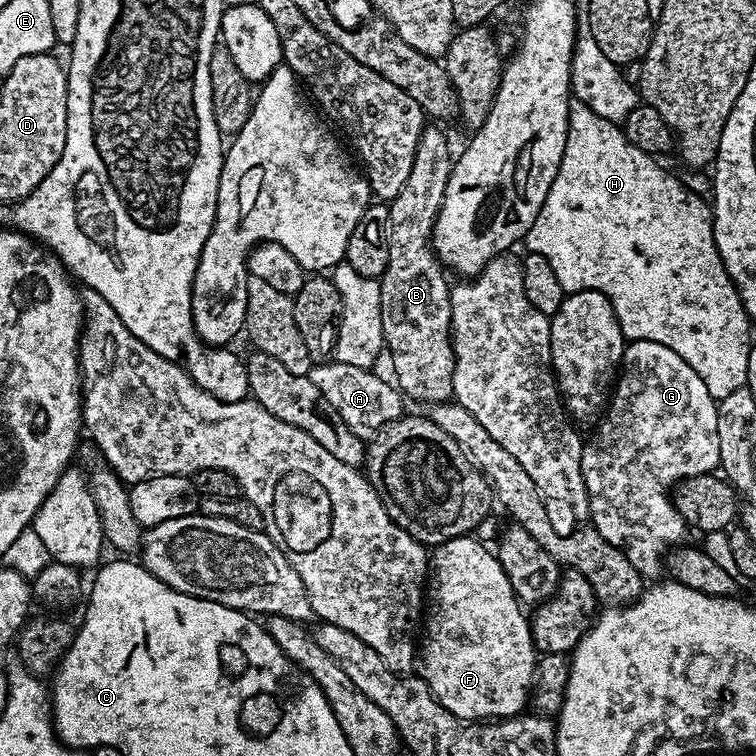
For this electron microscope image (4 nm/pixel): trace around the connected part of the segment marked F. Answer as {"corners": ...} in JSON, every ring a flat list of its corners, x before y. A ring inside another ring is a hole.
{"corners":[[472,534,455,536,453,540,447,540,445,544,437,544,430,552,430,599,426,604,426,624,432,629,428,632,428,641,423,641,422,655,419,657,418,672,424,681,428,684,428,689,434,693,436,700,450,714,454,714,459,720,469,722,491,722,493,720,502,720,509,716,518,716,525,711,526,705,530,700,530,689,532,687,532,678,536,675,536,662,538,653,536,647,532,645,532,625,529,617,524,616,525,609,519,600,516,599,514,590,506,578,506,574,500,565,500,559,496,557,495,551,485,541]]}

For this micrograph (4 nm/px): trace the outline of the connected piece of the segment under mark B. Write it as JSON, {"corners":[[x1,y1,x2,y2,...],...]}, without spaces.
{"corners":[[432,126,425,127,424,132,420,135,418,146,414,150,414,166,410,166,410,178,406,178,406,186,402,186,402,190,398,190,396,197,388,204,388,245,390,246,390,262,386,262,386,270,383,276,379,277,381,286,381,316,382,316,382,330,384,331,384,345,387,355,392,355,392,372,396,375,394,377,394,384,396,388,409,401,421,400,424,406,431,406,433,404,442,404,453,399,452,394,452,375,454,374,454,366,456,365,456,355,452,349,452,293,450,291,450,280,447,280,446,269,441,264,439,258,436,256,436,249,432,247,432,231,436,225,436,219,440,213,440,207,444,204,444,195,446,194,446,186,448,179,452,173,452,165,454,163,454,151,448,145,448,140,444,137,444,132,440,128,432,128]]}

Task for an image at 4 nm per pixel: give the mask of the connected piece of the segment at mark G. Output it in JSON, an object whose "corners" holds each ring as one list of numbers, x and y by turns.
{"corners":[[634,340,624,345,624,357,620,359,618,375,614,381,608,406,604,409,598,423,592,430,592,437,589,440,587,437,583,441,584,449,580,455,580,469,582,470,582,478,588,495,586,511,592,515,592,520,590,520,591,527,596,528,598,534,602,534,602,538,606,538,606,542,610,542,610,546,622,550,622,554,626,554,626,558,630,558,630,566,634,566,634,570,638,570,641,576,645,578,656,576,659,572,662,572,662,557,673,546,679,545,683,541,680,539,683,538,684,532,686,533,684,519,682,514,678,514,678,510,672,505,670,493,681,480,691,476,701,476,707,472,715,473,720,468,718,401,710,394,710,390,706,390,706,382,702,382,702,378,698,378,698,374,694,374,694,370,690,370,687,362,682,358,678,358,678,354,674,354,674,350,670,350,670,346,662,346,662,342]]}

